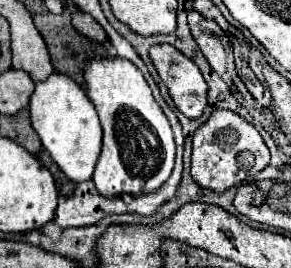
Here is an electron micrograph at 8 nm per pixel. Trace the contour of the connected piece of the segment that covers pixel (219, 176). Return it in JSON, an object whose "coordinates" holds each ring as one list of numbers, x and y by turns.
{"coordinates":[[215,110,211,118,195,132,193,136,193,158,191,158,191,176,201,188,213,192,225,192,231,186,241,184,249,176,261,172,269,164,269,150,257,132,247,120,231,110]]}

